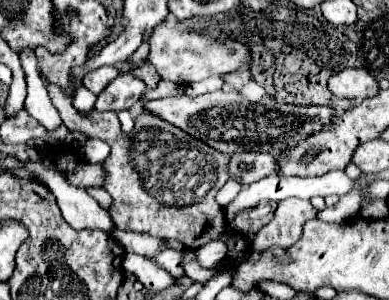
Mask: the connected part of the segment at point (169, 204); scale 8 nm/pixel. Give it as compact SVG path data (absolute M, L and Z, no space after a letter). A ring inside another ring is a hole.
M50 83L46 89L68 131L78 131L90 139L98 137L110 143L112 151L104 161L104 169L108 173L104 189L114 199L110 217L116 229L146 233L160 239L176 239L186 249L194 251L212 241L202 239L202 235L214 227L214 239L222 239L228 245L224 261L226 267L234 267L250 255L250 241L228 227L224 209L216 203L216 193L230 179L226 171L228 155L212 149L204 141L194 141L194 137L186 131L158 119L158 115L150 111L142 111L134 119L132 133L122 133L114 111L98 113L94 109L88 117L82 117L80 111L74 109L72 99L62 95L58 85Z

